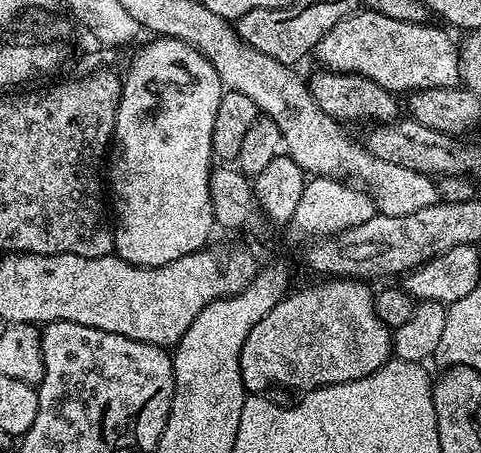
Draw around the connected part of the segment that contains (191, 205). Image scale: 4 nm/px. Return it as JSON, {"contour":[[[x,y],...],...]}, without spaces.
{"contour":[[[171,36],[151,39],[141,48],[146,52],[146,72],[142,72],[142,88],[146,88],[146,104],[150,104],[150,116],[142,120],[142,132],[134,132],[134,152],[126,152],[126,164],[118,168],[118,176],[114,176],[113,182],[108,184],[109,191],[118,188],[122,196],[118,196],[117,206],[112,208],[113,230],[114,230],[114,252],[120,259],[128,261],[130,264],[139,264],[145,268],[162,268],[165,264],[176,262],[188,254],[205,249],[206,239],[210,236],[210,231],[216,228],[213,216],[212,194],[209,190],[209,178],[212,169],[212,162],[215,159],[214,147],[212,146],[212,130],[216,126],[216,110],[220,110],[222,93],[224,91],[220,78],[216,70],[212,70],[212,62],[204,58],[193,46],[183,40],[177,40]]]}

